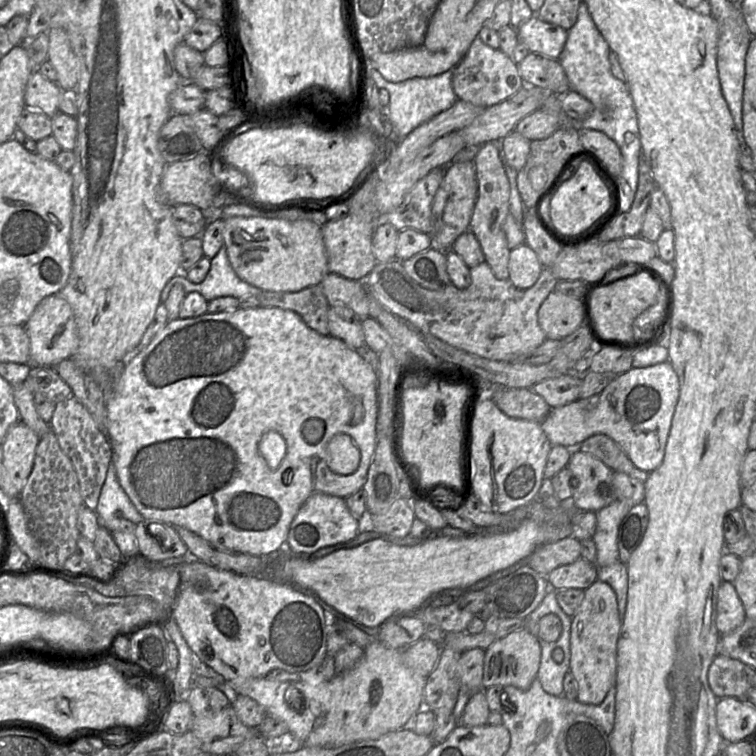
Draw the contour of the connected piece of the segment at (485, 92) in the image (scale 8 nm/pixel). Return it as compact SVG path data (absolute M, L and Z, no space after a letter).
M478 35L462 60L452 69L451 82L458 100L464 100L483 108L508 99L526 84L516 62L500 49L485 45Z

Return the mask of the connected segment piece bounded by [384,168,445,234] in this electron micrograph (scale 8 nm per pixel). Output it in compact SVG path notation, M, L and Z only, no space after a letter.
M434 168L405 195L402 203L386 215L385 221L398 231L413 228L433 234L432 203L444 177L445 168Z

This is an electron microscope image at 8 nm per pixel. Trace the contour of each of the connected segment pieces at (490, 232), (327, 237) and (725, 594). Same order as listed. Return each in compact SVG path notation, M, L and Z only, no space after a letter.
M496 143L483 144L474 158L475 173L478 181L478 193L469 230L473 232L484 253L485 261L499 280L509 278L508 261L511 249L508 247L504 220L510 213L510 183L505 171L502 154Z
M349 214L343 219L327 221L321 226L321 232L326 249L329 272L347 279L363 282L377 264L372 251L374 228L355 215Z
M722 581L718 590L716 626L720 634L728 634L746 620L744 606L732 582Z

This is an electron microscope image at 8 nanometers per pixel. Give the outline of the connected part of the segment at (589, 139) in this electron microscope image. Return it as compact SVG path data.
M586 128L579 129L579 138L582 147L594 152L613 176L619 176L622 169L622 154L611 138L601 131Z

